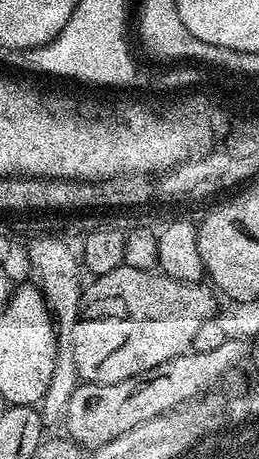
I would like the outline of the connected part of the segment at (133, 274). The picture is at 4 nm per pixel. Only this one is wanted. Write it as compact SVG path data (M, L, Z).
M124 265L115 268L115 272L98 274L92 281L90 286L88 283L84 287L81 315L77 318L72 336L75 368L82 383L119 384L175 356L190 353L195 332L199 332L199 326L206 320L214 317L213 309L217 306L213 299L214 291L208 285L177 282L157 270L140 270Z

